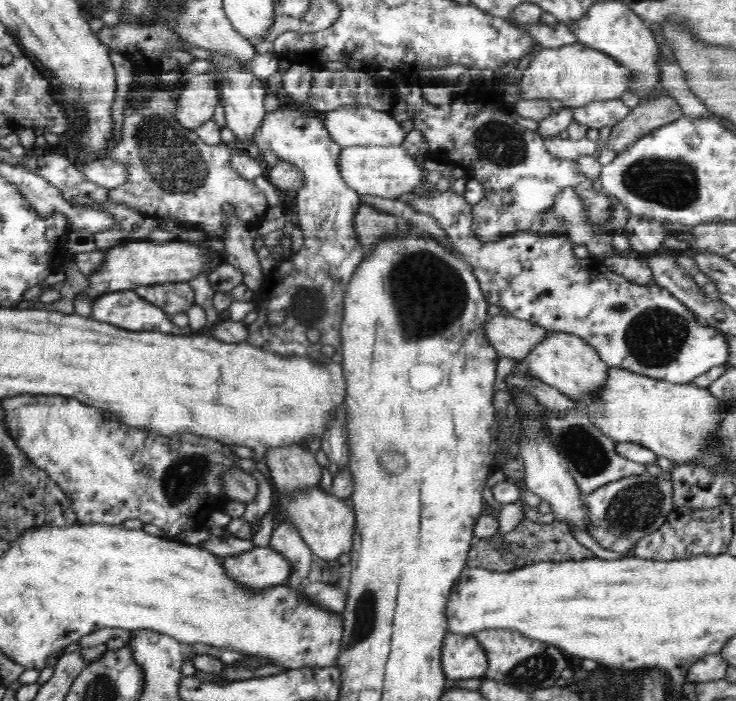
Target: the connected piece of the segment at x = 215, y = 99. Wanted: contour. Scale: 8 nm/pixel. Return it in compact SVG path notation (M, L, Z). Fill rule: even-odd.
M212 73L197 74L188 80L177 98L175 114L177 123L189 131L213 119L220 97Z

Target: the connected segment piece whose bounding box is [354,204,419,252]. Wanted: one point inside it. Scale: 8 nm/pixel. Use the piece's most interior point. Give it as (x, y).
(371, 226)

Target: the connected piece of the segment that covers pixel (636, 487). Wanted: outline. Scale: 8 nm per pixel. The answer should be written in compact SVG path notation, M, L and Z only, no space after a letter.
M664 471L662 478L654 478L648 472L624 476L596 488L585 495L583 501L587 504L591 523L587 533L604 550L614 550L623 556L630 554L642 538L656 532L675 508L670 471Z

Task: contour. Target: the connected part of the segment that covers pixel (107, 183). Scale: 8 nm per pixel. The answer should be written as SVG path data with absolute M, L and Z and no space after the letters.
M96 158L85 165L82 172L87 179L108 190L124 185L129 176L124 164L117 164L110 158Z

